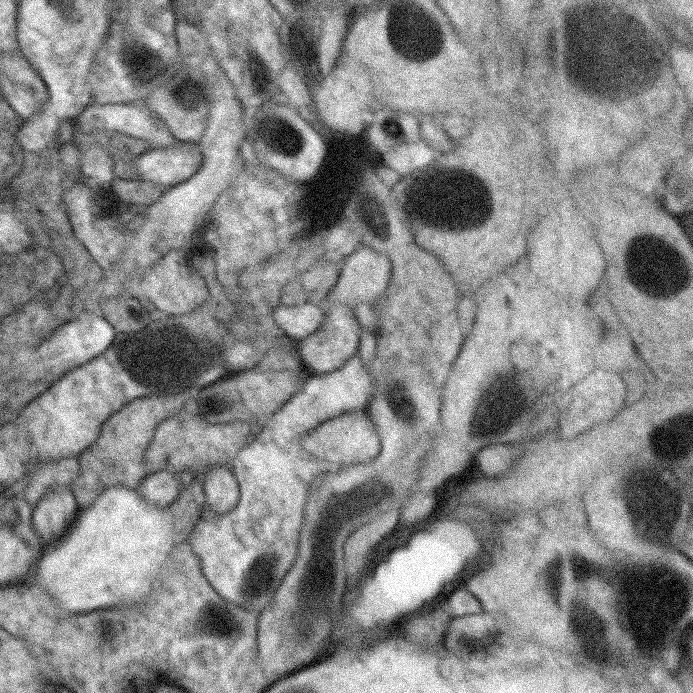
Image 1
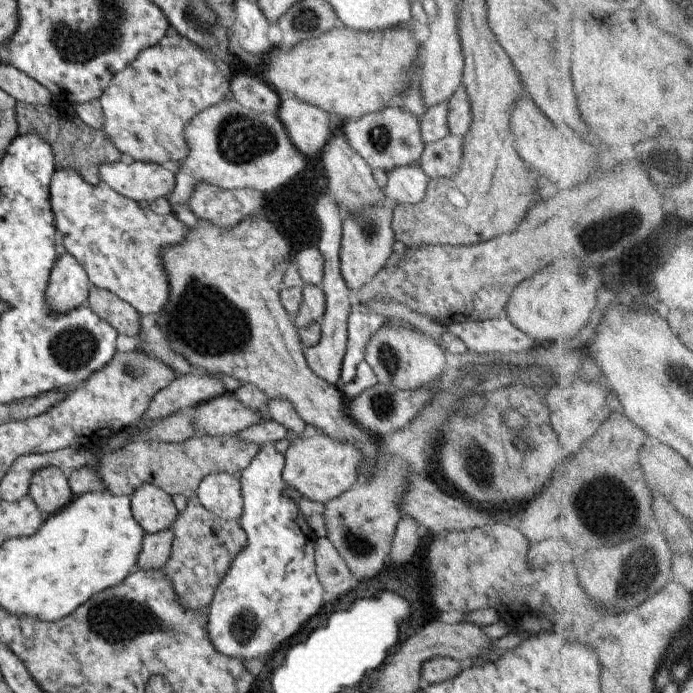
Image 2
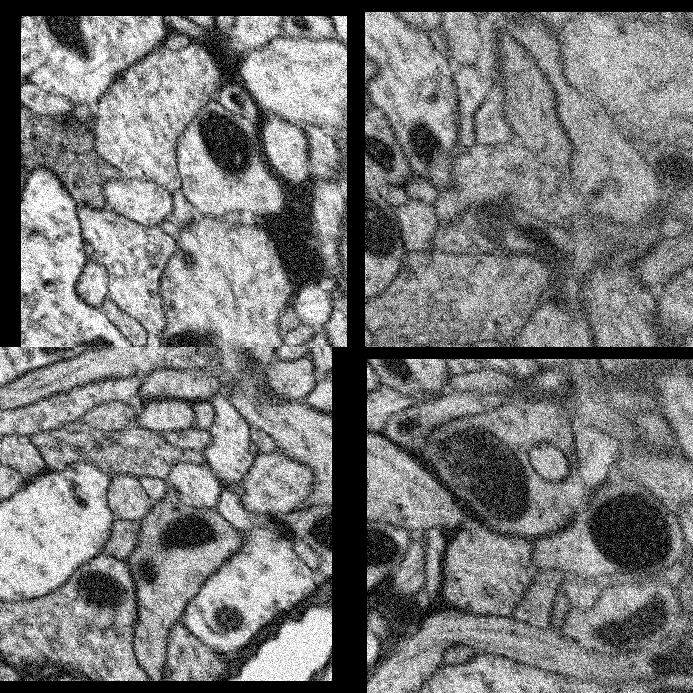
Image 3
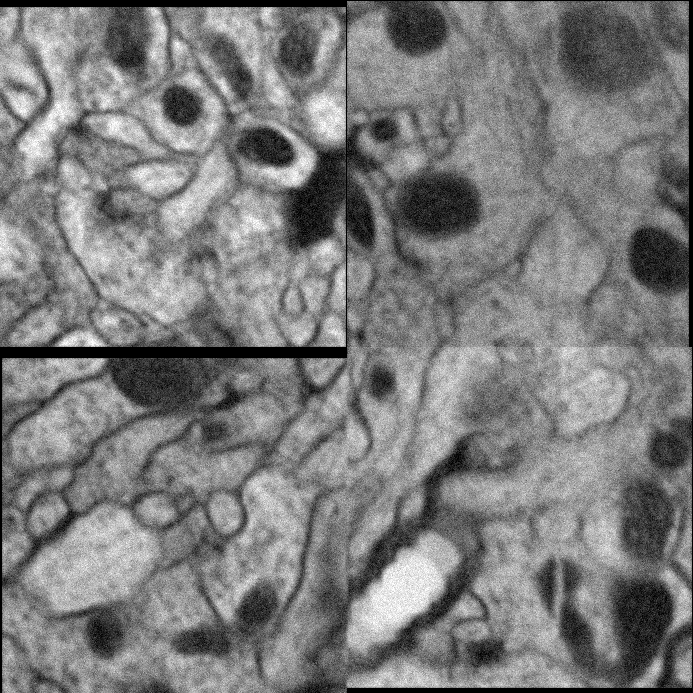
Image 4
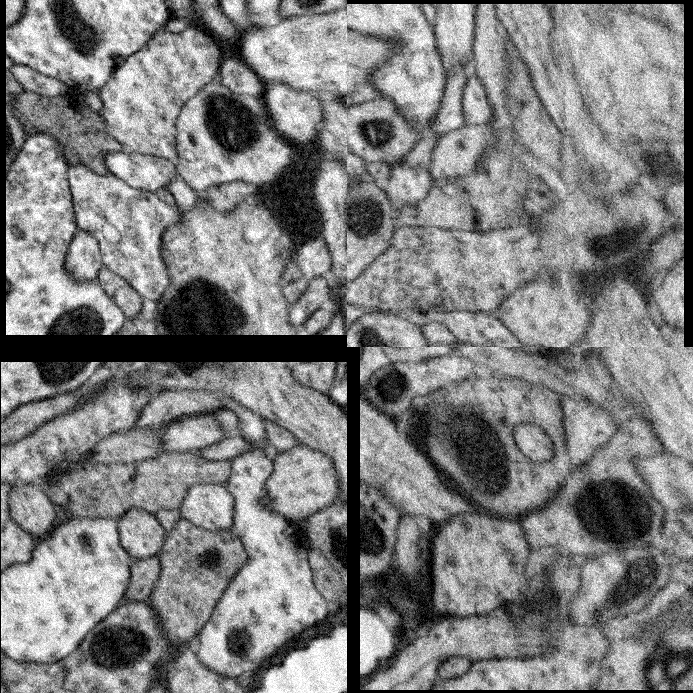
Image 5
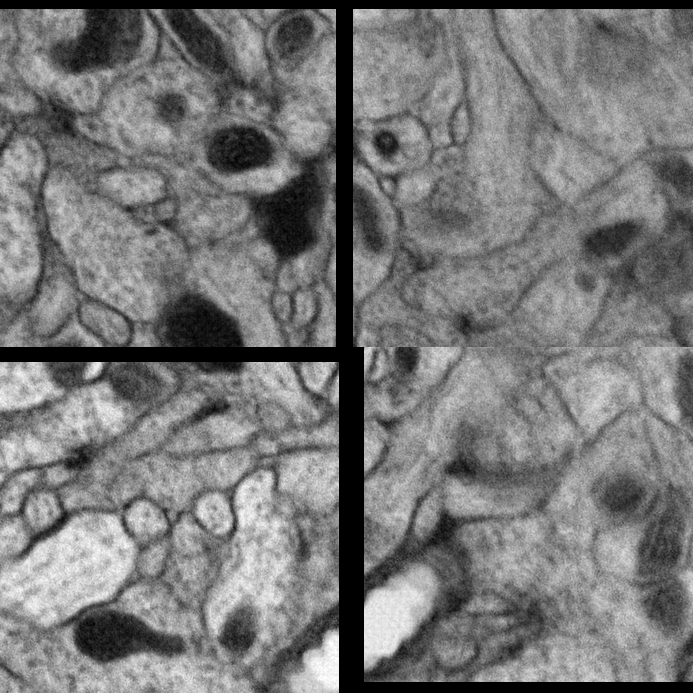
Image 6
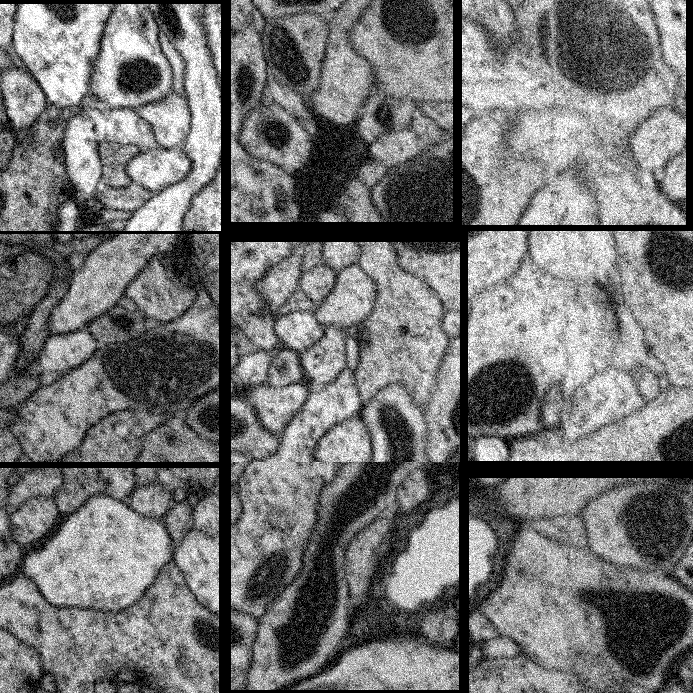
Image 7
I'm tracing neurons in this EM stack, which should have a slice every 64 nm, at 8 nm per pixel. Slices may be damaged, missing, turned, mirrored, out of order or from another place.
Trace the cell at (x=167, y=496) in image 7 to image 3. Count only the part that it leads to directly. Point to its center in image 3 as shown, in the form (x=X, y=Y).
(x=128, y=500)

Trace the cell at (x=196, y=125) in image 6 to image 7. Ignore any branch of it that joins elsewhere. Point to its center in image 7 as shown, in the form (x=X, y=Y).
(x=169, y=120)

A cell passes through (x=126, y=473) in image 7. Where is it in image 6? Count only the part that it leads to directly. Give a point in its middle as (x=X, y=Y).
(x=89, y=490)

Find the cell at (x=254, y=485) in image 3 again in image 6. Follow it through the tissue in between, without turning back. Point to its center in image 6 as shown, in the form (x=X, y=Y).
(x=318, y=479)

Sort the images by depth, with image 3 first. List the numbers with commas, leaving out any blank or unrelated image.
3, 5, 2, 6, 4, 1, 7

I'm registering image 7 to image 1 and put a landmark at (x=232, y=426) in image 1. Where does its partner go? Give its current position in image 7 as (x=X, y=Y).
(x=236, y=453)

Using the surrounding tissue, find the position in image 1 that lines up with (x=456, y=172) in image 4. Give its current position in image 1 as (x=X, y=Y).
(x=464, y=169)

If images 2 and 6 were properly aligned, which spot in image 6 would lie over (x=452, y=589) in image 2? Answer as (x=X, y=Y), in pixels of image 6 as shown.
(x=469, y=578)

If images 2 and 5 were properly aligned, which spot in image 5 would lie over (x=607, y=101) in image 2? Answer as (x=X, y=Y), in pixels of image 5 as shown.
(x=606, y=104)

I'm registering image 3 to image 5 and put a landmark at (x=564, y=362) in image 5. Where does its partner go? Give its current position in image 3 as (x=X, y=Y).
(x=567, y=378)

